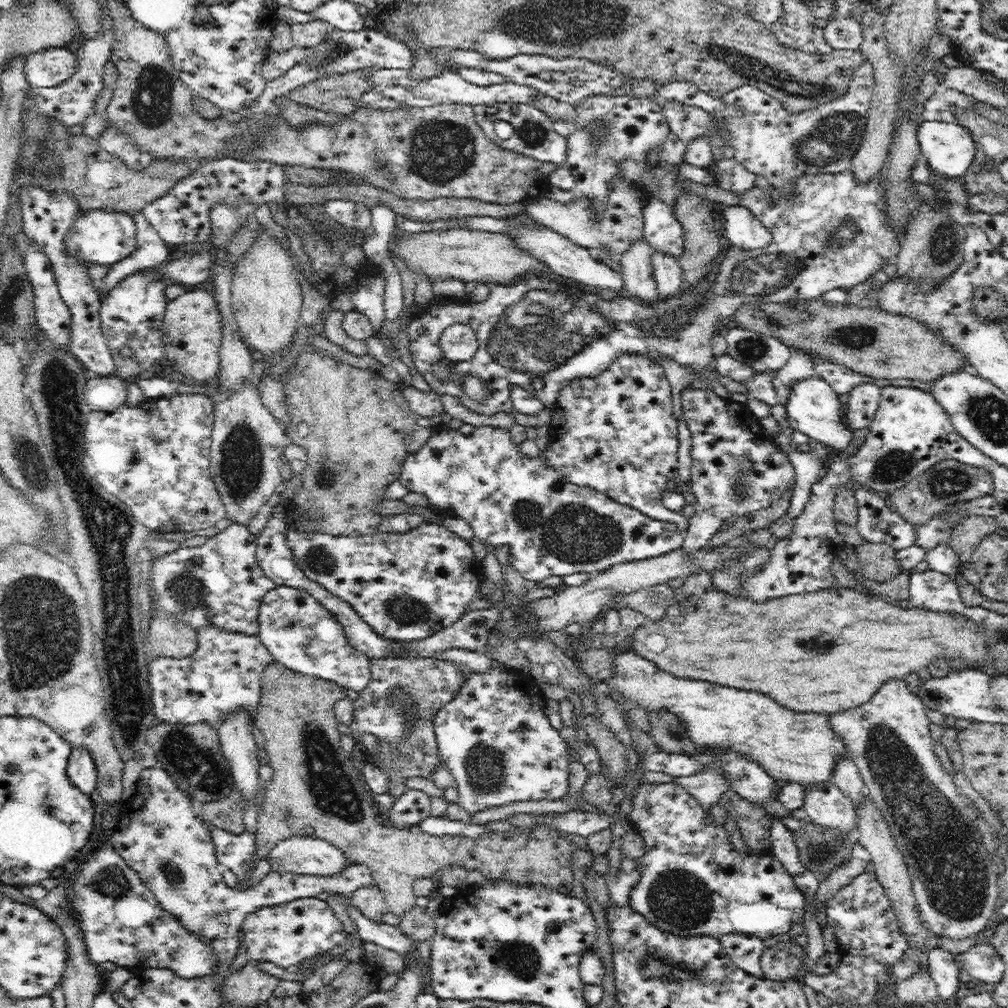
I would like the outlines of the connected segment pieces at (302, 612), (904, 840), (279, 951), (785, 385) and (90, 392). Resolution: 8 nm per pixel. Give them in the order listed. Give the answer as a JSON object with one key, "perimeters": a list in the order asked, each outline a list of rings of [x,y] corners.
{"perimeters":[[[[277,586],[262,599],[258,613],[258,638],[272,653],[273,660],[303,675],[334,681],[357,693],[368,686],[370,658],[348,644],[341,622],[308,591],[292,586]]],[[[896,680],[886,682],[870,702],[830,714],[828,721],[834,734],[848,747],[848,756],[852,757],[858,767],[869,798],[884,815],[891,835],[903,855],[923,926],[933,936],[962,940],[984,931],[996,911],[994,904],[999,892],[996,883],[998,867],[992,857],[989,857],[980,831],[976,830],[975,814],[966,808],[966,802],[960,797],[953,782],[953,775],[944,771],[934,752],[935,743],[928,729],[931,722],[926,711],[923,700],[910,692],[902,680]]],[[[312,897],[296,898],[281,905],[262,906],[244,918],[242,932],[243,946],[250,960],[274,962],[285,969],[344,944],[349,936],[324,898]]],[[[798,351],[798,354],[791,356],[788,363],[776,372],[772,382],[776,389],[777,403],[786,405],[792,384],[816,376],[813,367],[813,357],[808,353]]],[[[90,375],[85,386],[85,399],[93,411],[116,410],[126,402],[127,381],[113,375]]]]}

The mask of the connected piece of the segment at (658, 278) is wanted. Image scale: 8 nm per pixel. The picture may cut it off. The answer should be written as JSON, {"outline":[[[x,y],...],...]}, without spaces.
{"outline":[[[653,250],[651,263],[660,299],[666,301],[671,297],[678,297],[683,280],[683,270],[678,258],[667,252]]]}

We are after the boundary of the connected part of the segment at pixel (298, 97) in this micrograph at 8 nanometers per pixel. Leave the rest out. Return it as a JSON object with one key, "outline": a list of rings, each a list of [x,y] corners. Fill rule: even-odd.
{"outline":[[[361,68],[349,73],[322,76],[289,92],[288,99],[324,112],[350,115],[361,108],[359,100],[362,94],[373,89],[368,78],[375,69]]]}

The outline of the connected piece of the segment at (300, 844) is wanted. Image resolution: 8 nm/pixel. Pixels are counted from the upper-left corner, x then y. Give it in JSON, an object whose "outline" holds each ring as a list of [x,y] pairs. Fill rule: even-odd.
{"outline":[[[296,834],[288,836],[284,841],[269,852],[267,860],[274,872],[290,872],[294,874],[334,876],[348,868],[350,862],[344,857],[338,847],[320,838],[304,839]]]}

